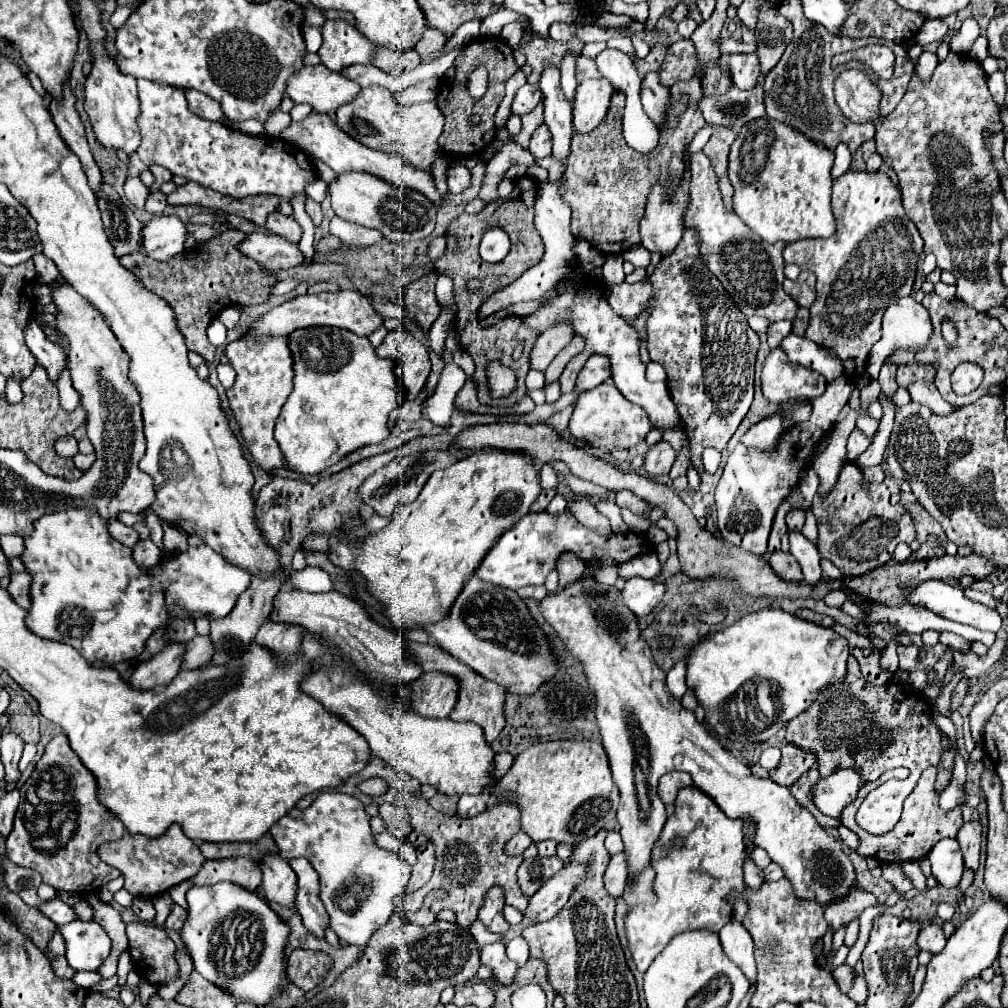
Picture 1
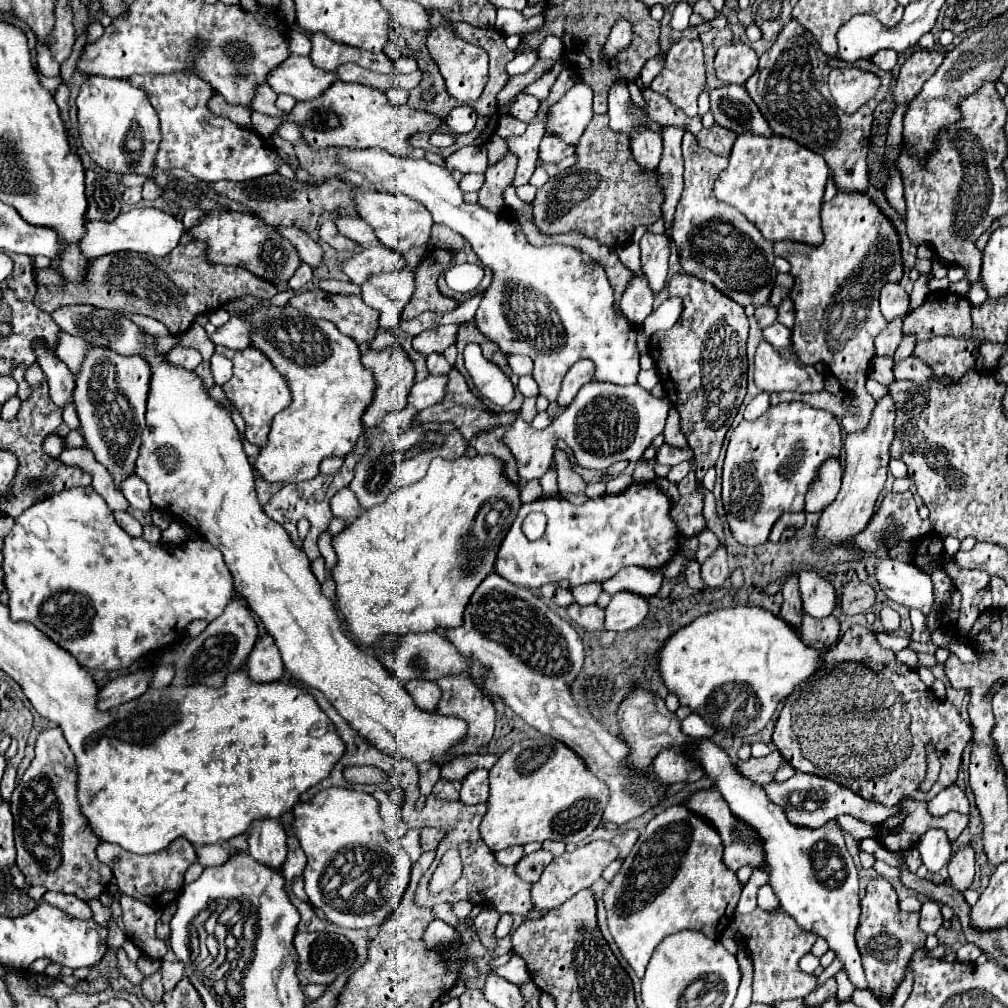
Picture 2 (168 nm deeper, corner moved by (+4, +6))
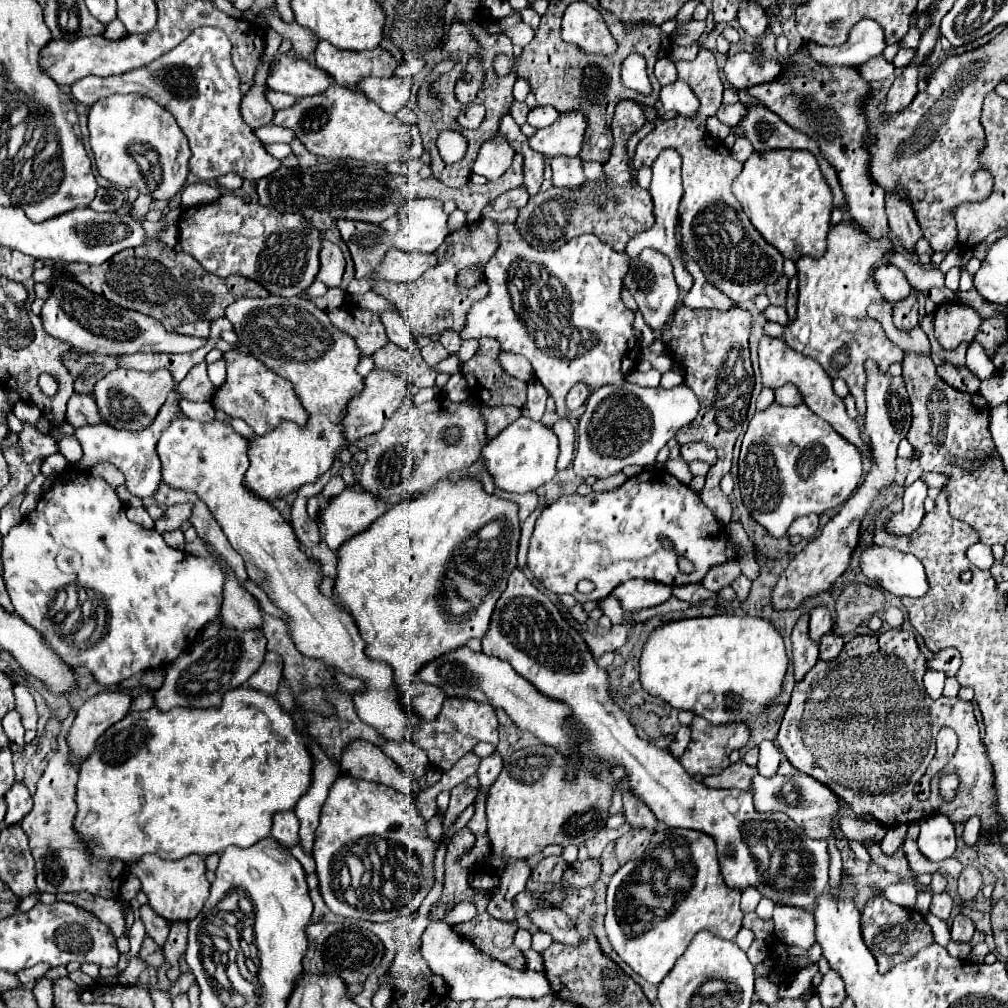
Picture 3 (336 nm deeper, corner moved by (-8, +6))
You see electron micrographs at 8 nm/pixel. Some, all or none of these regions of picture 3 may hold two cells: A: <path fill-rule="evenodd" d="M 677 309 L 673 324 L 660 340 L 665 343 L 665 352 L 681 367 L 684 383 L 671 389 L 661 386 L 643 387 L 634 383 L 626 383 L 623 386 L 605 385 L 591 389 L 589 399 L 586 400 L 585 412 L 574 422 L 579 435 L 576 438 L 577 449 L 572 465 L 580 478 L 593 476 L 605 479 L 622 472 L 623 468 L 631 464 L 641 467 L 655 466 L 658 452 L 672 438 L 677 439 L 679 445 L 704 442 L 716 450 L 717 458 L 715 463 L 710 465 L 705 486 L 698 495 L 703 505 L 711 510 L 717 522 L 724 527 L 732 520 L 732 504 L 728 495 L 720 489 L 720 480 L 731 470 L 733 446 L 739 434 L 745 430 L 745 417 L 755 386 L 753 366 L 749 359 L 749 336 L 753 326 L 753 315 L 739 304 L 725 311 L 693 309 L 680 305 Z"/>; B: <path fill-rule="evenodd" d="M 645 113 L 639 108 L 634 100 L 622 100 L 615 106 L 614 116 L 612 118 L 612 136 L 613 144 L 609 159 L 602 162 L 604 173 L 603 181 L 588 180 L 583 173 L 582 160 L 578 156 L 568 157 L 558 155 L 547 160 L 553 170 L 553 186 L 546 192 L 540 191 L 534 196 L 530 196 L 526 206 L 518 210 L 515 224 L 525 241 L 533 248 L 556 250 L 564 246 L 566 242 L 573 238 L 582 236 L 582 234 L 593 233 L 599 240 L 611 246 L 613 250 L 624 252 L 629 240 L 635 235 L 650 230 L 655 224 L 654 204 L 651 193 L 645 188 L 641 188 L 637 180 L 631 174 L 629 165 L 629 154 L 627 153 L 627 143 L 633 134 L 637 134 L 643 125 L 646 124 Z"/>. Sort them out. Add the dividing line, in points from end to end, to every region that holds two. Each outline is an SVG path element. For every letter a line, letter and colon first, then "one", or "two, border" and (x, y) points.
A: two, border (684, 382), (697, 399), (699, 409), (696, 416), (683, 425), (674, 437)
B: two, border (588, 180), (576, 190), (553, 186)

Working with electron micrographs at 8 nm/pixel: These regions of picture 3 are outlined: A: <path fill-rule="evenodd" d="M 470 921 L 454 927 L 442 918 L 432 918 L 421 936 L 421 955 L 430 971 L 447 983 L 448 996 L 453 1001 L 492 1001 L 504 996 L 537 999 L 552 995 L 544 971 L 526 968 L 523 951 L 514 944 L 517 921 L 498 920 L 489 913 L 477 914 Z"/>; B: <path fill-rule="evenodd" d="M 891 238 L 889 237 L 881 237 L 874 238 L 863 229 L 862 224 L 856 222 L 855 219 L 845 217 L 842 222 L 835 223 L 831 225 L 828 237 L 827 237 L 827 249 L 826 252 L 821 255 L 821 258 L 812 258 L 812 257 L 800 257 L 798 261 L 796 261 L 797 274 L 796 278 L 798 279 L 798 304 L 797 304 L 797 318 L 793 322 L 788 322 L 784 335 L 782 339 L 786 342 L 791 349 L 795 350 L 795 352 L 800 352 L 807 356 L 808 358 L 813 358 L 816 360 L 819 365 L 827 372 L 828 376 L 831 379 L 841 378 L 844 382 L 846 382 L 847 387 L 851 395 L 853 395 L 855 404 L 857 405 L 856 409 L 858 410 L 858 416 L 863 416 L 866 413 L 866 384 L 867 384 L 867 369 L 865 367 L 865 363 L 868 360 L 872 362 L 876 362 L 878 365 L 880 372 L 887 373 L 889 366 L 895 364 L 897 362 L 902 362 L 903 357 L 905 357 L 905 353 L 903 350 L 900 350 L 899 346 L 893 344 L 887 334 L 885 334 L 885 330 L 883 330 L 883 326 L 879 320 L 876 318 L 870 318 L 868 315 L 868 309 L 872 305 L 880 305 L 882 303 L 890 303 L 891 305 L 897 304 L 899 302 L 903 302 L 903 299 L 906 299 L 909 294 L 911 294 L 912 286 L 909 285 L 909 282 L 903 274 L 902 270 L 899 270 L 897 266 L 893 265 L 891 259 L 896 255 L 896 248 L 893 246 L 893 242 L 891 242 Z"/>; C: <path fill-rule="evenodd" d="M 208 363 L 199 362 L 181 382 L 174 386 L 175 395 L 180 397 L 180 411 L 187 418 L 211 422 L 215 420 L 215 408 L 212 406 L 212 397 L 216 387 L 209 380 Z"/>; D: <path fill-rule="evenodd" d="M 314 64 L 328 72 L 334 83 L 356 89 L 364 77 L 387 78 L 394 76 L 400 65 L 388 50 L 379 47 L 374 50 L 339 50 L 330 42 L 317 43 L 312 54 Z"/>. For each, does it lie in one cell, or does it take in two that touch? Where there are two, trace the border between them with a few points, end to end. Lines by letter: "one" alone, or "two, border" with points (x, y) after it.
A: two, border (456, 927), (460, 933), (468, 937), (496, 960), (511, 968), (526, 968)
B: two, border (892, 264), (883, 264), (874, 272), (875, 285), (886, 302)
C: two, border (180, 399), (195, 401), (210, 401)
D: one

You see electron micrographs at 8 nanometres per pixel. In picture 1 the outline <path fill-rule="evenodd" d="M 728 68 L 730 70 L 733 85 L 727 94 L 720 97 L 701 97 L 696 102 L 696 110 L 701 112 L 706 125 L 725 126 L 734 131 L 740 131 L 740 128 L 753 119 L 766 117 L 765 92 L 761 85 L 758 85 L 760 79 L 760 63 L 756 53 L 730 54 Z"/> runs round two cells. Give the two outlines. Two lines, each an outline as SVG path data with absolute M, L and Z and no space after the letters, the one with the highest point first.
M756 53L730 54L728 68L733 85L739 90L748 91L758 85L760 79L760 63Z
M734 85L724 96L701 97L696 110L701 112L706 125L725 126L738 132L747 122L766 117L765 92L761 85L748 91Z

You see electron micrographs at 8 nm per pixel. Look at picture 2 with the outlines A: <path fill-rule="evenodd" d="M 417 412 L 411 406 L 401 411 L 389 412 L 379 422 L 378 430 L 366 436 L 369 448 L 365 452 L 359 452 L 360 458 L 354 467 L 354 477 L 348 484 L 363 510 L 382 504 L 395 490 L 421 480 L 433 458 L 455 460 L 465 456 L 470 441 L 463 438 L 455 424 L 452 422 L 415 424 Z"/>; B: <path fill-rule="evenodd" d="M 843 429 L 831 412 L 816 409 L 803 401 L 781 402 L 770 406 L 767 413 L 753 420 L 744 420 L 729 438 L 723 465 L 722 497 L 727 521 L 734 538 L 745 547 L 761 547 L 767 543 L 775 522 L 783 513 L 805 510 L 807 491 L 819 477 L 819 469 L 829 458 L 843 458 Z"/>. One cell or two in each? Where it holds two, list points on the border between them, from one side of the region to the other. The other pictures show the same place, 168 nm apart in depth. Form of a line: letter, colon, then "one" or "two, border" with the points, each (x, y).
A: one
B: one

